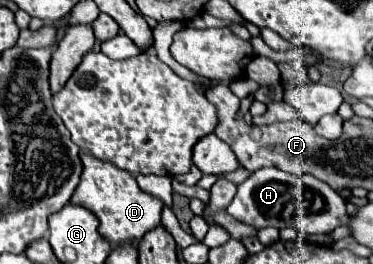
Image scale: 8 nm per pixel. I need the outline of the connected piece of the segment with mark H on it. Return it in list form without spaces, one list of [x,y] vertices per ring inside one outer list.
[[[277,168],[255,170],[243,184],[239,184],[233,202],[227,206],[227,214],[255,230],[265,226],[275,226],[279,230],[293,226],[305,236],[327,234],[347,218],[345,200],[331,186],[311,174],[295,176]]]

